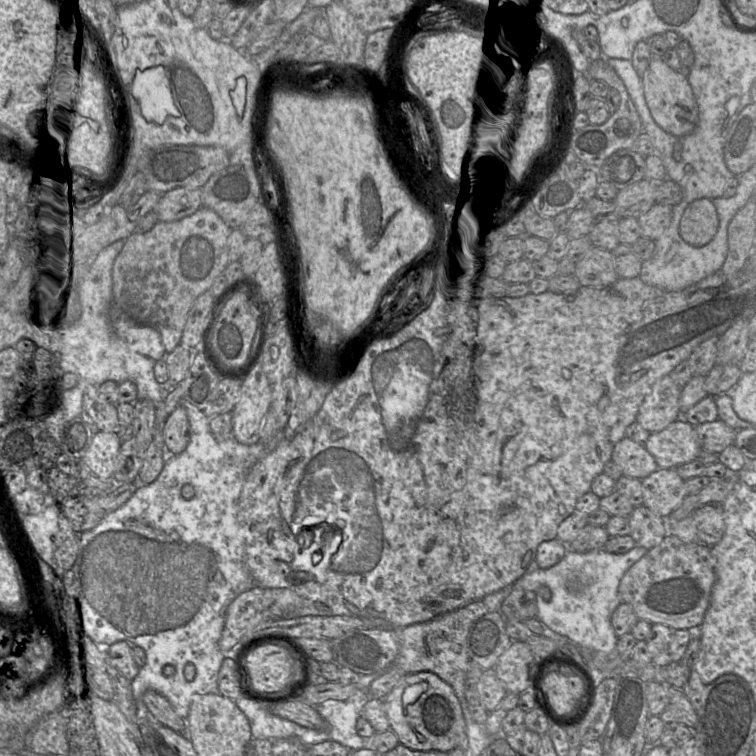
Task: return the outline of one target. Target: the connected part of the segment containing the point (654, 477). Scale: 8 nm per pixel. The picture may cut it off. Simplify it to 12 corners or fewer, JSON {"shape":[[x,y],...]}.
{"shape":[[676,469],[641,480],[643,506],[668,519],[688,496]]}

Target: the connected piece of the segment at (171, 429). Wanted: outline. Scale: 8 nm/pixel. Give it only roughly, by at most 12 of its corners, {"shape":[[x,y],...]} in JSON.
{"shape":[[178,406],[163,424],[163,444],[176,456],[190,440],[186,408]]}

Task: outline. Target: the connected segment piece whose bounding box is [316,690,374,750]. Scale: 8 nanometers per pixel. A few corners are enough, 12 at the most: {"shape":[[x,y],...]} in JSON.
{"shape":[[369,694],[316,705],[327,740],[350,750],[374,750],[373,736],[356,731]]}

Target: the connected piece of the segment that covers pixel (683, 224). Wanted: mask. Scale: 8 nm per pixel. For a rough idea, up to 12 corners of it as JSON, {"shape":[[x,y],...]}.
{"shape":[[712,199],[684,210],[681,238],[701,247],[716,235],[719,218]]}

